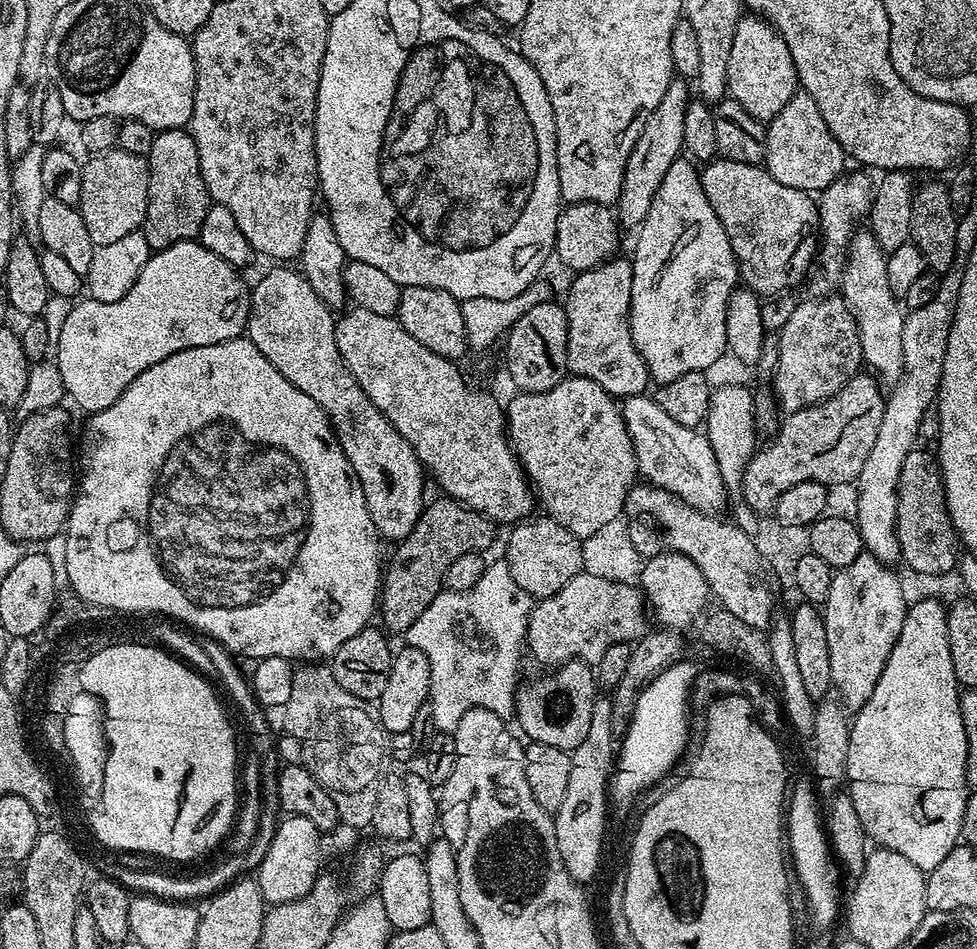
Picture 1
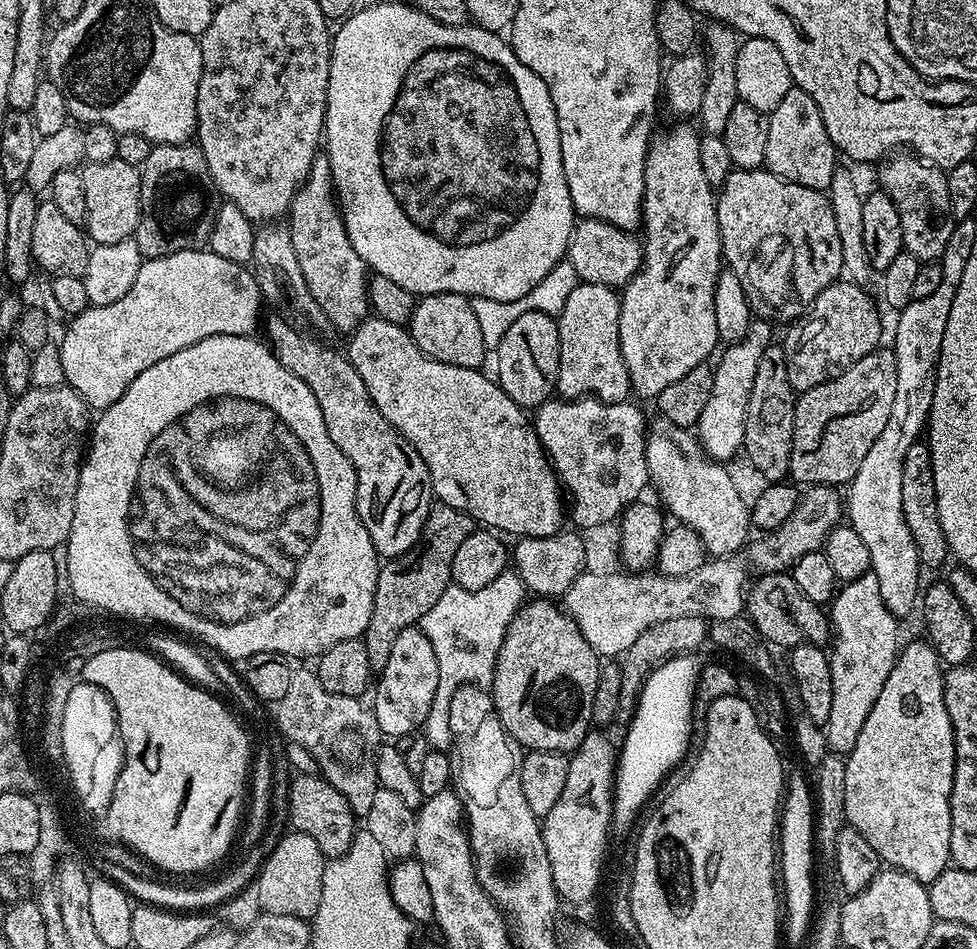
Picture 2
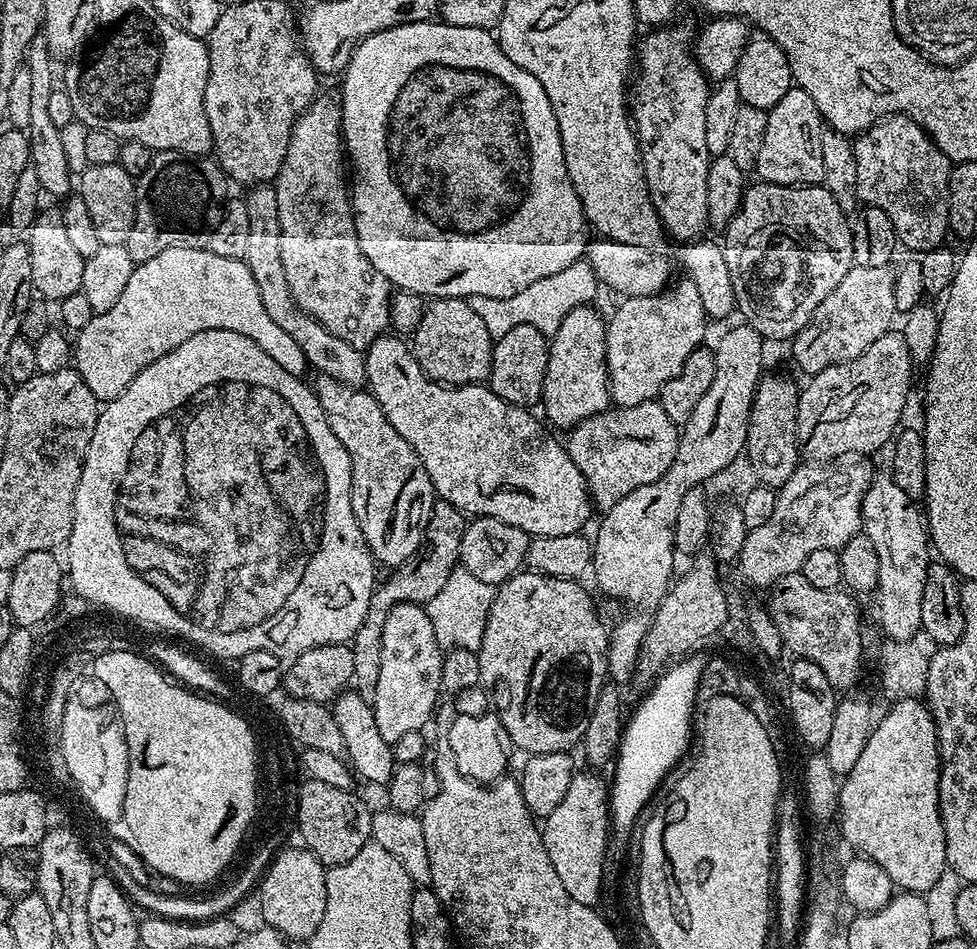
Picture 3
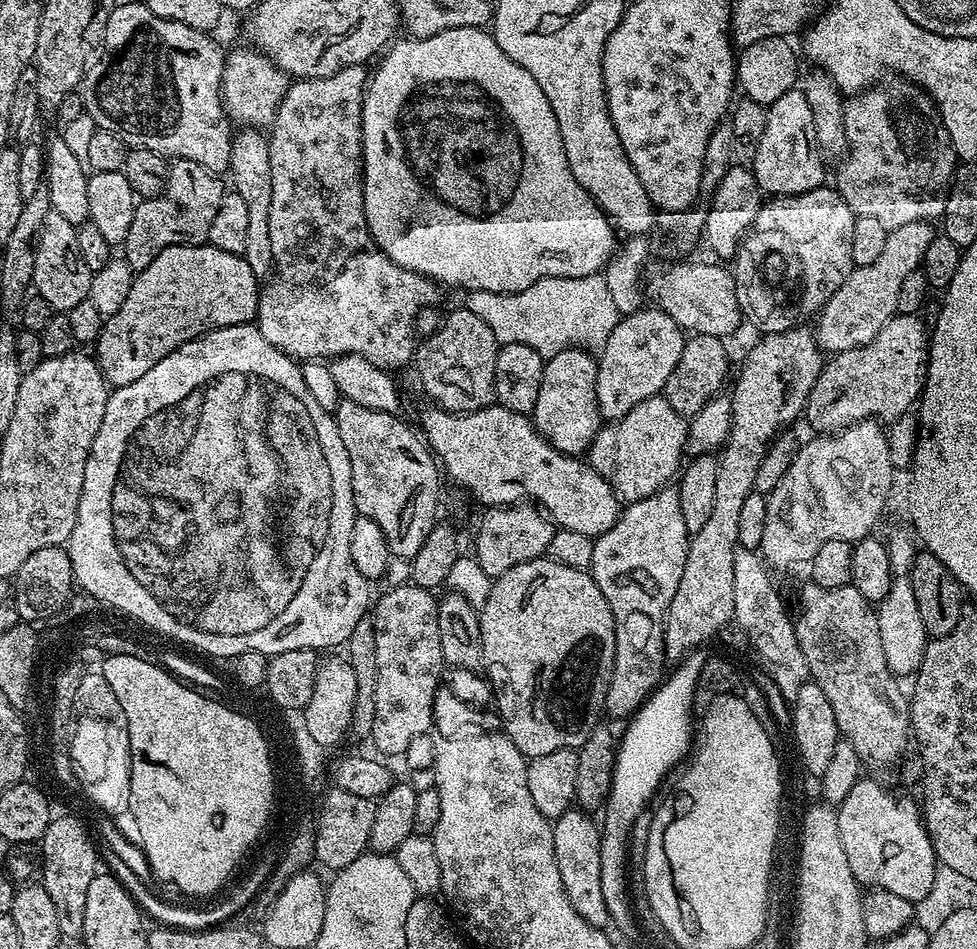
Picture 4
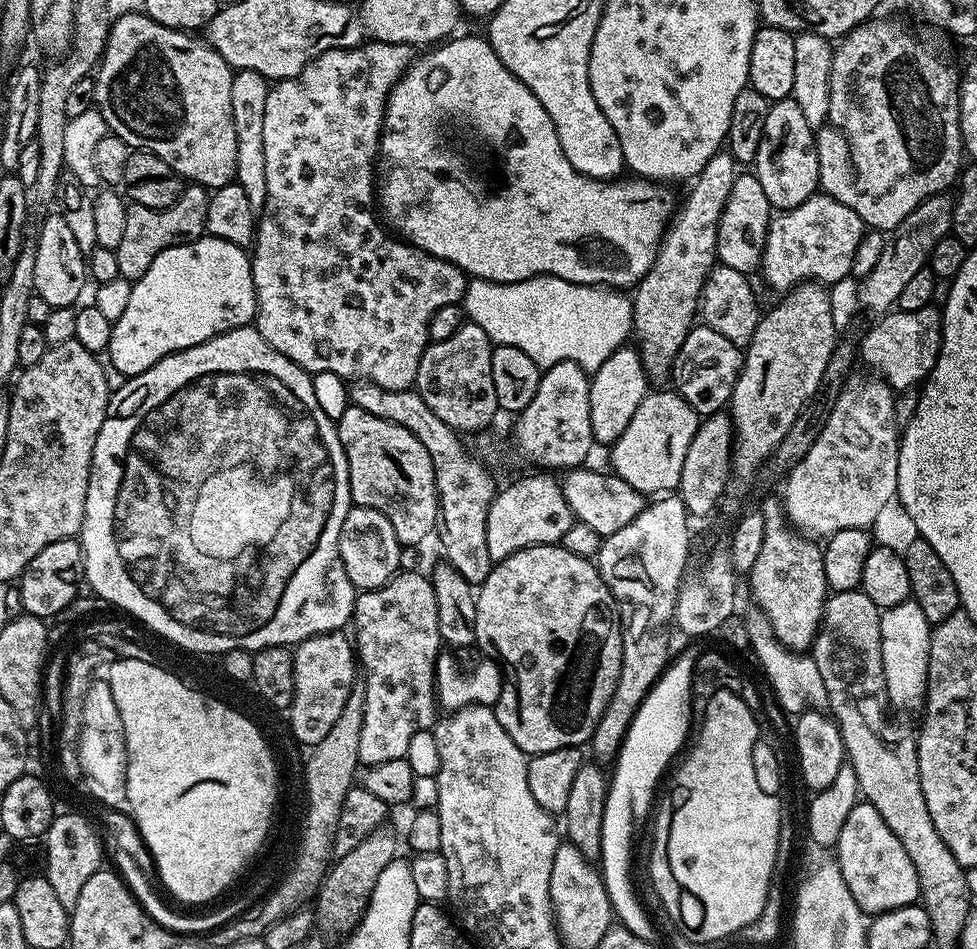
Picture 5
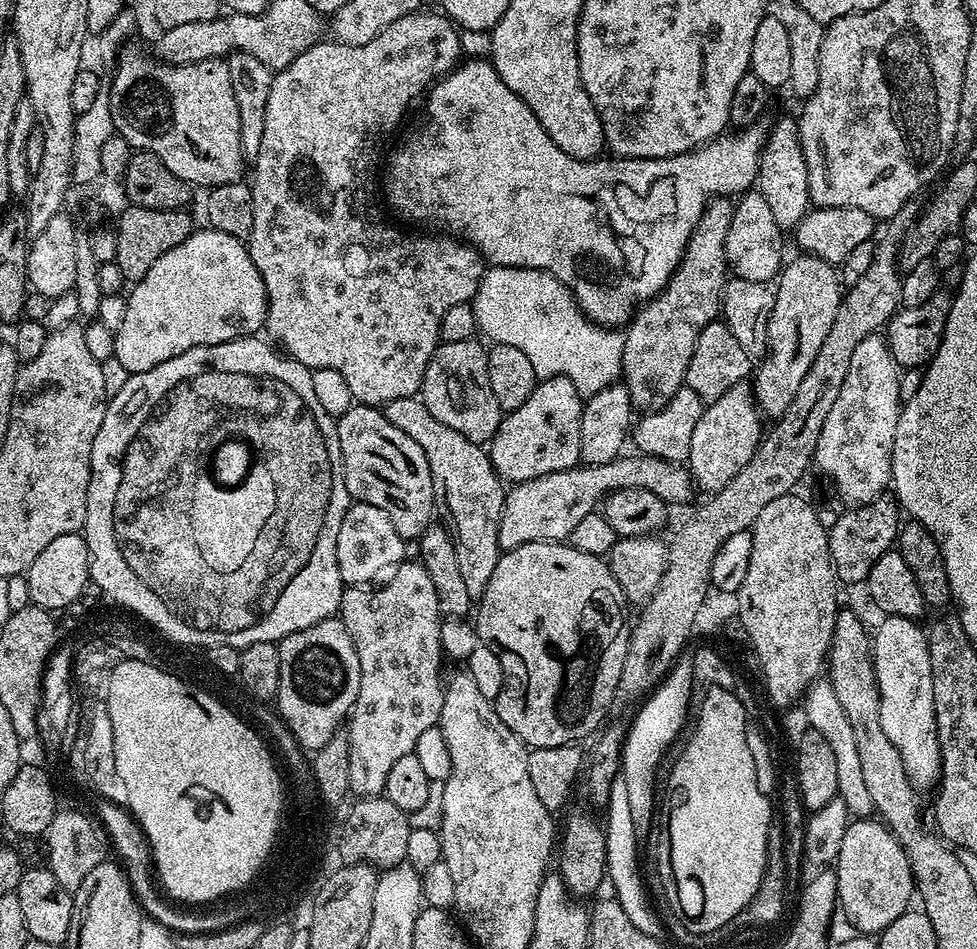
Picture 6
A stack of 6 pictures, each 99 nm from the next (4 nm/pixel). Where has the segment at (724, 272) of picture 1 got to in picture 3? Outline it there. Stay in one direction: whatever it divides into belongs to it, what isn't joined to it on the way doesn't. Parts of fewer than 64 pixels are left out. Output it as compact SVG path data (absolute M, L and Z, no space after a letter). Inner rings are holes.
M661 26L649 31L648 37L641 39L638 44L638 67L635 69L636 85L630 88L630 115L636 130L636 141L640 144L640 163L644 165L644 181L648 184L648 193L652 199L654 210L658 214L664 231L669 237L677 236L677 241L691 242L705 231L708 223L708 211L706 210L706 174L710 157L706 150L706 102L710 91L709 77L704 75L694 55L694 32L688 28L676 28L677 26ZM689 278L675 281L671 290L665 290L653 296L630 296L619 301L616 313L606 320L606 362L608 363L608 389L612 395L612 404L618 408L638 406L647 400L659 397L662 386L682 370L686 358L696 348L705 343L704 324L706 317L698 286Z

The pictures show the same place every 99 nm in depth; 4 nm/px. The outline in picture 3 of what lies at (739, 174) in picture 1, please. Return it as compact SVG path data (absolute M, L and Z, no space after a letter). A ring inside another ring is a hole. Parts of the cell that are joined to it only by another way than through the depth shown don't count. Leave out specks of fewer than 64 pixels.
M749 183L745 187L739 210L736 211L727 228L723 229L722 247L726 258L726 267L730 270L730 282L734 282L734 298L739 315L744 315L741 317L751 328L758 330L765 341L772 342L772 340L784 339L787 341L789 338L797 336L799 332L804 331L804 327L810 322L814 310L818 310L818 306L822 306L822 298L826 298L826 294L830 294L834 290L834 286L838 286L838 282L842 282L842 278L846 278L846 274L854 267L852 225L849 217L840 208L840 204L834 198L834 194L830 194L828 188L823 186L782 186L781 184L755 183Z

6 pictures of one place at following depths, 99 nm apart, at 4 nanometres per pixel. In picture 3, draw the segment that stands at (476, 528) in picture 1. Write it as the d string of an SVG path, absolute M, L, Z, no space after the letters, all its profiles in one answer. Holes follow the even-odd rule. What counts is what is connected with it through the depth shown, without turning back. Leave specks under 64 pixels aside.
M436 499L432 503L432 513L428 519L428 525L424 531L424 540L420 544L420 549L416 551L411 558L404 564L400 564L391 569L387 574L388 577L381 579L376 585L376 589L372 592L370 598L370 606L366 606L366 618L362 618L362 626L358 626L358 630L354 634L354 638L350 642L352 653L354 654L354 674L352 675L352 684L354 691L366 701L372 701L374 694L378 690L378 673L382 670L382 630L386 627L386 614L390 614L390 610L394 610L394 606L399 604L422 604L427 606L430 598L434 598L434 594L439 594L442 586L446 586L446 578L450 578L450 574L457 568L460 562L460 547L462 546L462 534L466 527L465 513L460 512L450 502Z

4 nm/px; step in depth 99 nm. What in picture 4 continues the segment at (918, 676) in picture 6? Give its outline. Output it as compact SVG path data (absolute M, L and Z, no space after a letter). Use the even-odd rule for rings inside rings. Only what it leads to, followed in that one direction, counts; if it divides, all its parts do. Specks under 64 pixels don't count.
M904 536L887 537L888 554L892 575L895 577L890 586L890 594L879 601L876 617L878 630L882 630L882 650L886 650L886 662L897 677L911 677L920 668L924 657L924 645L929 634L922 626L922 614L918 614L918 601L914 599L914 590L909 577L912 575L912 560L916 557L917 549Z

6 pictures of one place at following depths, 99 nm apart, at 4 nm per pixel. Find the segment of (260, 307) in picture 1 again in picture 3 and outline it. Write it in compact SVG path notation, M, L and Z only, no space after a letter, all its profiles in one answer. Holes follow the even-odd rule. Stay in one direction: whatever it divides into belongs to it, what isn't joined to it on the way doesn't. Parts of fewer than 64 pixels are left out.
M323 374L315 378L314 391L328 416L330 430L334 430L334 438L346 446L346 454L350 454L352 509L356 524L372 551L372 559L394 569L406 563L424 540L432 503L438 499L430 474L426 474L410 442L406 442L406 438L390 426L382 406L372 397L371 391L346 386Z

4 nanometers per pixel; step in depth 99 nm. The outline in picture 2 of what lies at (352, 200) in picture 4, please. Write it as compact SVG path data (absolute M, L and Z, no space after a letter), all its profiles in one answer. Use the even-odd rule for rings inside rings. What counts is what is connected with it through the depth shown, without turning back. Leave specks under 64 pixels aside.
M318 158L312 164L308 180L296 191L292 206L288 209L286 223L290 230L290 238L294 242L294 250L298 250L298 263L302 265L302 275L306 277L306 286L310 286L310 294L318 306L322 306L322 314L331 322L338 333L350 334L363 322L370 312L368 303L368 282L370 269L358 258L358 250L350 246L350 234L346 234L342 209L332 187L332 171L327 159Z

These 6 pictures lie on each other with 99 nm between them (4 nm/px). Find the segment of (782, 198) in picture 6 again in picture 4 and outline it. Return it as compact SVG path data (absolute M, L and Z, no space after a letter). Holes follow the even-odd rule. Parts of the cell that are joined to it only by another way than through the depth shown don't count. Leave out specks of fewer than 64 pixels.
M799 87L791 88L786 94L782 94L782 98L778 98L778 102L767 105L767 109L766 130L762 133L762 142L758 142L754 162L750 165L761 193L772 198L797 196L821 187L825 183L824 164L826 165L826 160L820 155L820 147L814 138L814 114L810 114L810 105L806 103L804 91Z

